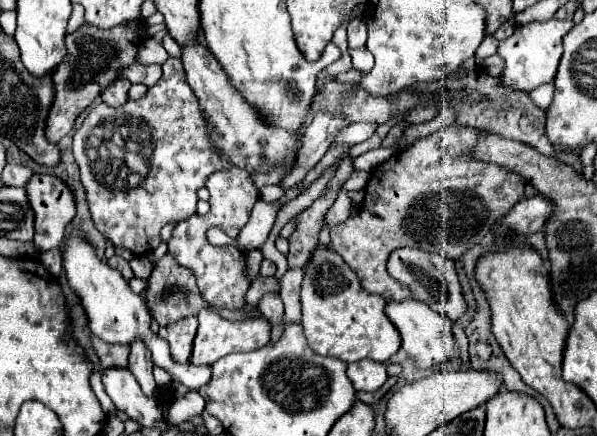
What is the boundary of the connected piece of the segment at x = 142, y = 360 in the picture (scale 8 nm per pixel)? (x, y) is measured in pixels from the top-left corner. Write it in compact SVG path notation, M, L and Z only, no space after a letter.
M143 343L131 345L129 371L135 375L137 383L143 389L143 393L149 395L149 397L153 397L153 391L157 387L155 379L153 379L153 361L151 361L151 355L149 355L147 347L143 347Z

